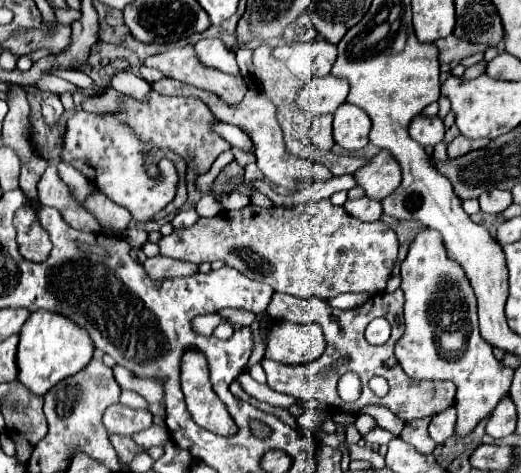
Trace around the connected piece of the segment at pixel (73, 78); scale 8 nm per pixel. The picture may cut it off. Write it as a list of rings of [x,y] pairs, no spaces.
[[[53,69],[52,71],[50,71],[50,74],[70,81],[80,88],[94,88],[92,79],[81,71]]]

